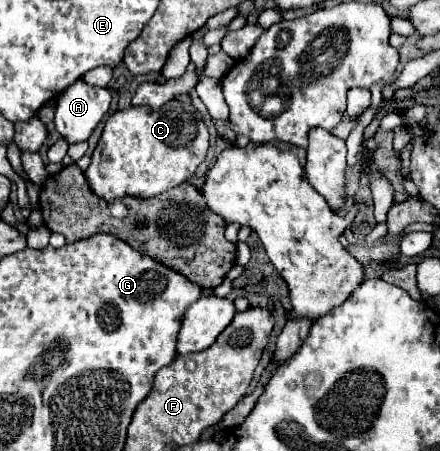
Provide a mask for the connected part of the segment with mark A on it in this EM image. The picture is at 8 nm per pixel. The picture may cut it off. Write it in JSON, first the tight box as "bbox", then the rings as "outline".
{"bbox":[56,80,112,144],"outline":[[[76,80],[76,84],[70,84],[56,100],[56,130],[72,144],[88,140],[108,112],[112,96],[106,88]]]}

